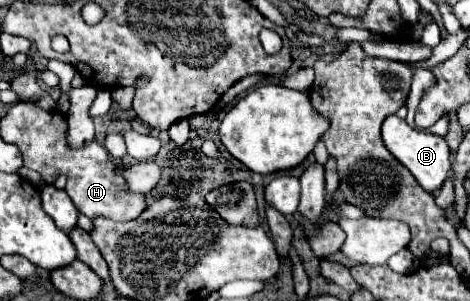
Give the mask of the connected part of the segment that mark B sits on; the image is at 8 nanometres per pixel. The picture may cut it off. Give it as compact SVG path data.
M391 115L383 123L383 141L391 149L391 153L413 173L413 177L419 181L419 185L427 193L435 193L443 185L443 181L449 177L451 155L449 155L449 145L443 137L413 129L407 125L407 121L399 119L397 115Z

